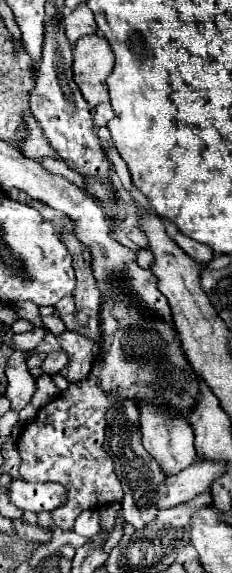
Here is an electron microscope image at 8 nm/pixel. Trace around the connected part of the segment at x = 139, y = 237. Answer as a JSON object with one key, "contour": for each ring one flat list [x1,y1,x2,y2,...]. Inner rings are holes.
{"contour":[[132,225,132,227,130,227,130,239,132,239,136,245,140,245,142,249,148,247,148,237,146,237,146,233,142,231,140,225]]}

